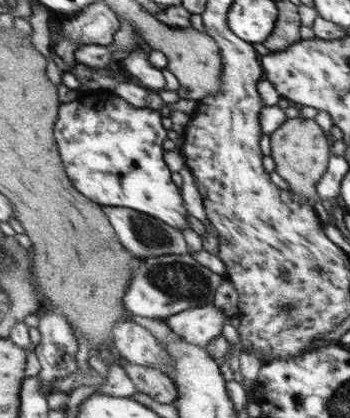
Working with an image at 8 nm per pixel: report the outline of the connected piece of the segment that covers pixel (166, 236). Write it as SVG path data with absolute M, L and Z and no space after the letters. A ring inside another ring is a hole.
M108 205L106 213L110 215L122 243L126 243L126 247L140 258L190 253L181 230L148 213Z

